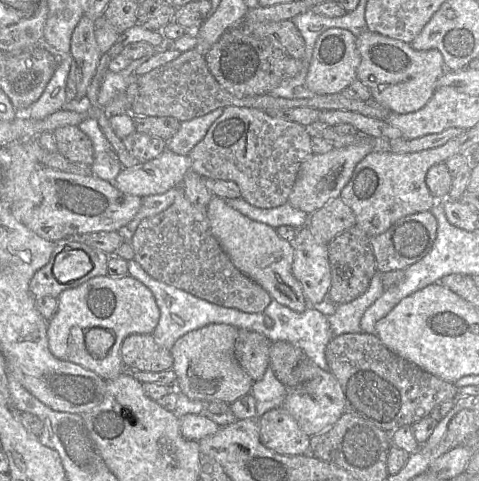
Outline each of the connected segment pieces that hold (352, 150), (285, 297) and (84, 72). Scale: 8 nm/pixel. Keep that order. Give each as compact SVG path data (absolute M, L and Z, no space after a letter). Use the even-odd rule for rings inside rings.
M364 137L360 143L346 148L333 149L326 154L312 154L297 174L295 184L288 197L288 203L308 215L322 208L327 202L340 197L341 191L350 181L356 165L369 153L381 146L381 142Z
M213 196L207 205L207 217L212 235L241 273L259 284L272 299L293 311L303 312L310 307L300 283L292 274L294 249L290 242L277 234L276 229L249 219L217 196Z
M86 15L81 17L72 33L70 52L72 63L66 84L67 101L86 96L102 55L95 37L94 21Z

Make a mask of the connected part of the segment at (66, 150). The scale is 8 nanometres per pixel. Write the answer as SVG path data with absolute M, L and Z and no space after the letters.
M67 125L53 131L57 151L67 160L91 166L94 162L94 148L90 138L78 126Z

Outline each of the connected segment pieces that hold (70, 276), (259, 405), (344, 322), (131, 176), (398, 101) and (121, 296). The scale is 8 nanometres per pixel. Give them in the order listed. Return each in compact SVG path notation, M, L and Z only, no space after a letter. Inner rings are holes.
M72 249L57 255L52 273L60 283L69 283L85 276L92 268L91 259L84 251Z
M269 365L263 378L253 383L250 393L256 400L256 418L258 419L269 410L282 407L287 387L275 377Z
M377 271L368 289L361 296L349 303L336 305L335 312L327 317L334 336L361 333L360 323L363 314L385 291L381 274Z
M166 148L154 159L123 168L113 181L108 182L123 193L142 198L179 187L190 170L189 155L178 155Z
M367 29L356 36L356 46L361 59L357 80L370 89L372 99L388 108L392 114L413 113L425 106L446 71L442 54L436 49L416 51L408 43Z
M107 275L94 277L76 288L64 290L57 299L56 312L48 320L47 327L50 352L60 360L69 361L93 371L106 381L114 379L126 371L120 356L120 348L123 340L132 334L153 334L159 322L160 310L151 290L130 275L122 278L111 278ZM92 328L107 329L115 336L113 346L103 357L95 357L86 349L84 336Z

